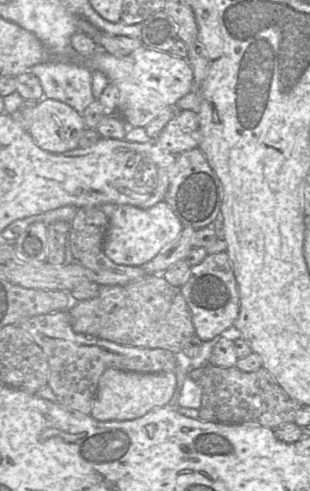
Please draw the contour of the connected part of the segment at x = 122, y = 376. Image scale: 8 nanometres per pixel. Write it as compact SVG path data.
M109 368L99 379L90 416L97 421L137 419L154 408L165 407L176 389L175 372L139 373Z

